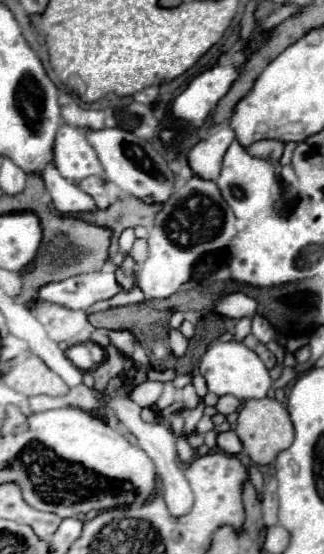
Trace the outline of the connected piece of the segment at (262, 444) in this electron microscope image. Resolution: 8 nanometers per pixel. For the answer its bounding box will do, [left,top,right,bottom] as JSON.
[237,398,295,466]

